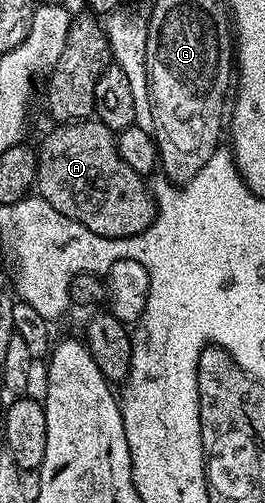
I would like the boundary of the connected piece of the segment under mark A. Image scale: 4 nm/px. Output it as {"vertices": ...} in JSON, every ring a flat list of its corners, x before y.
{"vertices":[[92,116,78,122,64,122,54,127,37,146,39,167,35,177,38,197,48,202,57,212,64,214,69,220,77,220,85,224,99,236,106,238,128,238,140,234,149,228,155,219,155,195,150,185,146,186,144,175,133,172,125,160,119,155,119,143,116,131,111,130,98,118]]}

